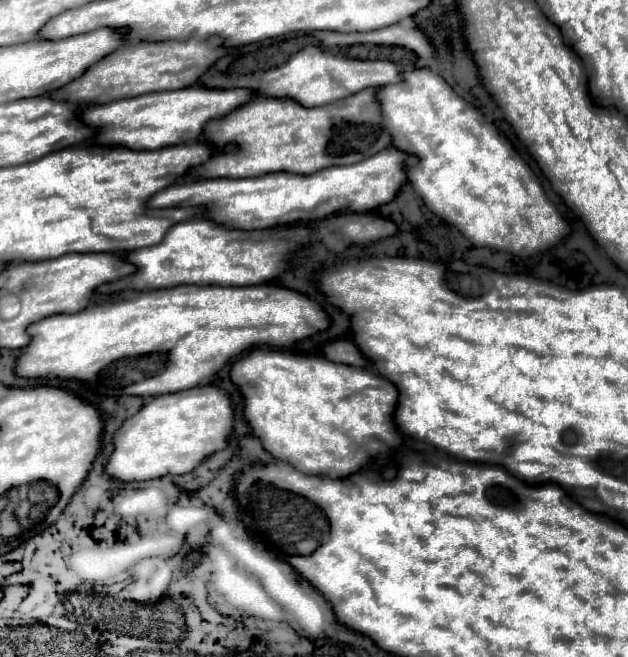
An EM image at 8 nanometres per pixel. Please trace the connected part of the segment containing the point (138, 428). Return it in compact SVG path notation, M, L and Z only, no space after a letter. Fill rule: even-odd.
M195 386L185 392L165 394L147 402L135 416L123 422L115 434L115 452L107 474L115 480L151 480L167 474L187 474L211 454L229 446L235 406L219 386Z

